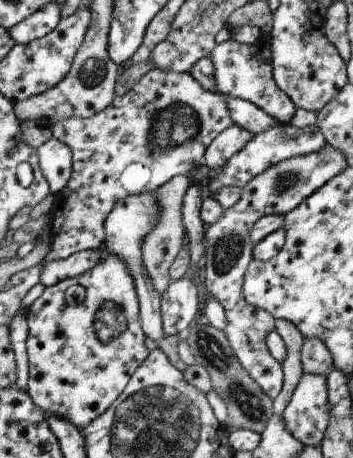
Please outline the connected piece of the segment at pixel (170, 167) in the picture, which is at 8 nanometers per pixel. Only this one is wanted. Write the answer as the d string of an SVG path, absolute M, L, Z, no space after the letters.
M154 68L124 97L116 96L103 112L91 118L70 118L51 124L53 137L72 148L73 174L68 185L54 196L49 231L52 249L43 263L68 259L84 250L102 249L107 239L108 216L119 201L131 195L156 191L173 177L188 175L203 163L204 150L218 132L232 123L225 99L204 89L190 72Z

